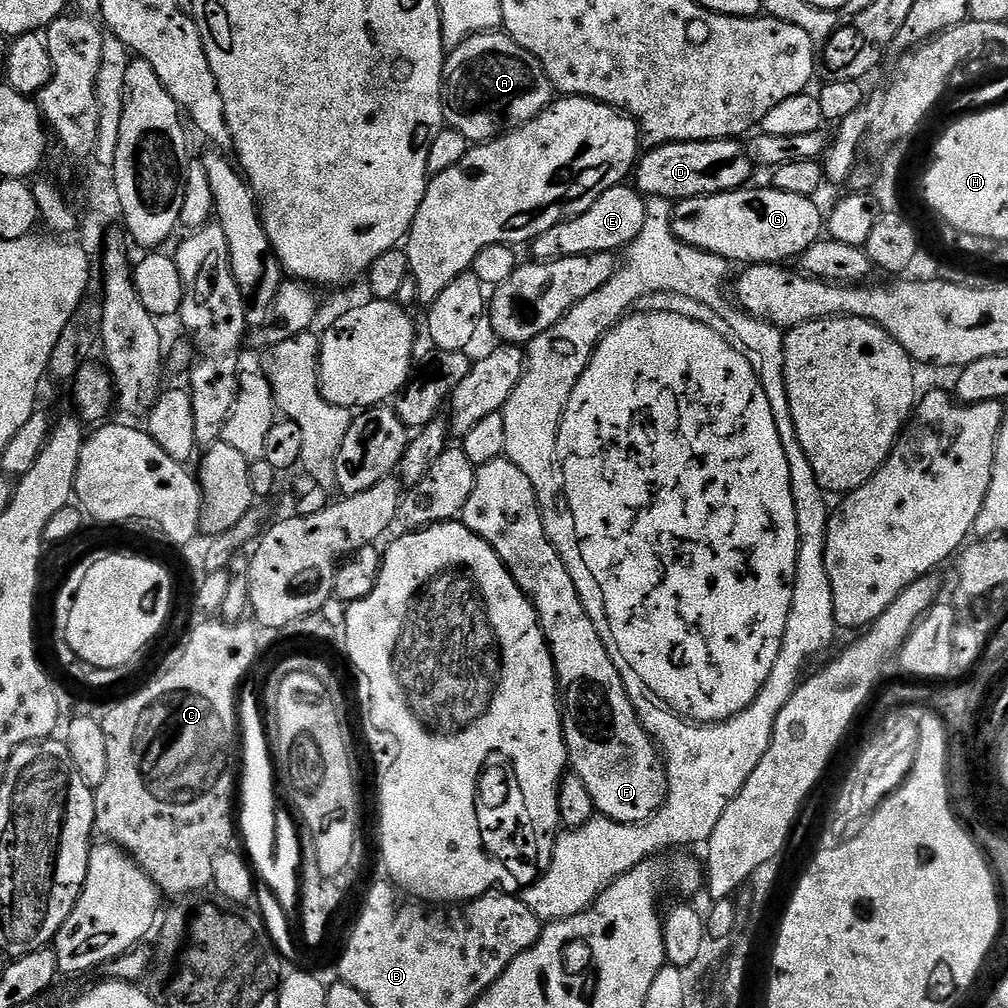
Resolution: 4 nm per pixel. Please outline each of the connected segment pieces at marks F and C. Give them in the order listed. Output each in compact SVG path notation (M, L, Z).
M507 458L479 465L474 491L470 494L470 502L466 502L464 507L462 522L471 532L478 534L478 538L485 540L494 554L498 554L538 614L556 667L556 686L560 698L560 717L564 723L564 741L568 747L568 762L575 776L582 778L582 786L586 786L590 798L594 798L597 813L619 824L641 824L649 820L668 801L666 761L658 751L652 735L642 726L628 697L624 677L609 658L602 638L598 638L598 630L594 630L594 622L590 622L590 614L586 614L582 606L582 598L578 598L578 590L574 590L574 578L570 578L570 570L566 570L558 550L554 550L546 534L530 478L526 478L526 474L522 474L522 470L518 470L518 466L514 466L514 462Z
M204 618L184 636L184 641L169 654L160 668L160 673L145 686L141 692L120 700L105 716L102 716L106 734L106 778L102 786L94 790L96 798L96 826L105 841L127 852L136 864L155 882L165 897L179 898L189 896L191 892L204 892L213 887L214 862L218 854L229 847L232 835L237 835L238 824L234 819L234 797L238 792L238 713L236 714L236 691L240 688L240 679L252 668L256 655L260 652L261 629L252 622L228 623L223 618Z

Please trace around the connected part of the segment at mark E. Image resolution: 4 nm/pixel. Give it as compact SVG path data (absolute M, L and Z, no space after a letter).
M617 186L606 190L606 194L602 194L602 198L598 198L598 202L594 202L594 206L590 206L590 210L586 210L577 216L571 216L570 219L563 220L561 224L550 226L550 230L538 234L535 240L531 241L531 255L538 260L557 260L567 256L589 256L595 252L623 250L627 248L631 240L638 238L638 234L642 230L642 222L646 222L645 203L645 197L635 187Z

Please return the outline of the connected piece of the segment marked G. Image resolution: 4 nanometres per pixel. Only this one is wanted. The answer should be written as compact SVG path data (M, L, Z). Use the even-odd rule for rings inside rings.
M745 186L734 192L723 192L713 196L699 196L679 201L672 209L672 229L676 236L695 248L701 248L716 256L721 256L723 260L729 262L737 260L740 266L792 262L803 256L811 244L821 239L826 220L822 212L820 216L820 208L815 204L817 201L813 197L786 194L771 186L752 187Z

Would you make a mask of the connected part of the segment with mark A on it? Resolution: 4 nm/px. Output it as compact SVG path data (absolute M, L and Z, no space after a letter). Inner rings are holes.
M503 31L479 32L468 36L456 48L447 53L444 62L444 118L447 127L458 130L470 142L496 140L505 132L513 132L530 122L542 110L546 110L554 99L554 89L542 62L534 58L518 42L514 42Z

